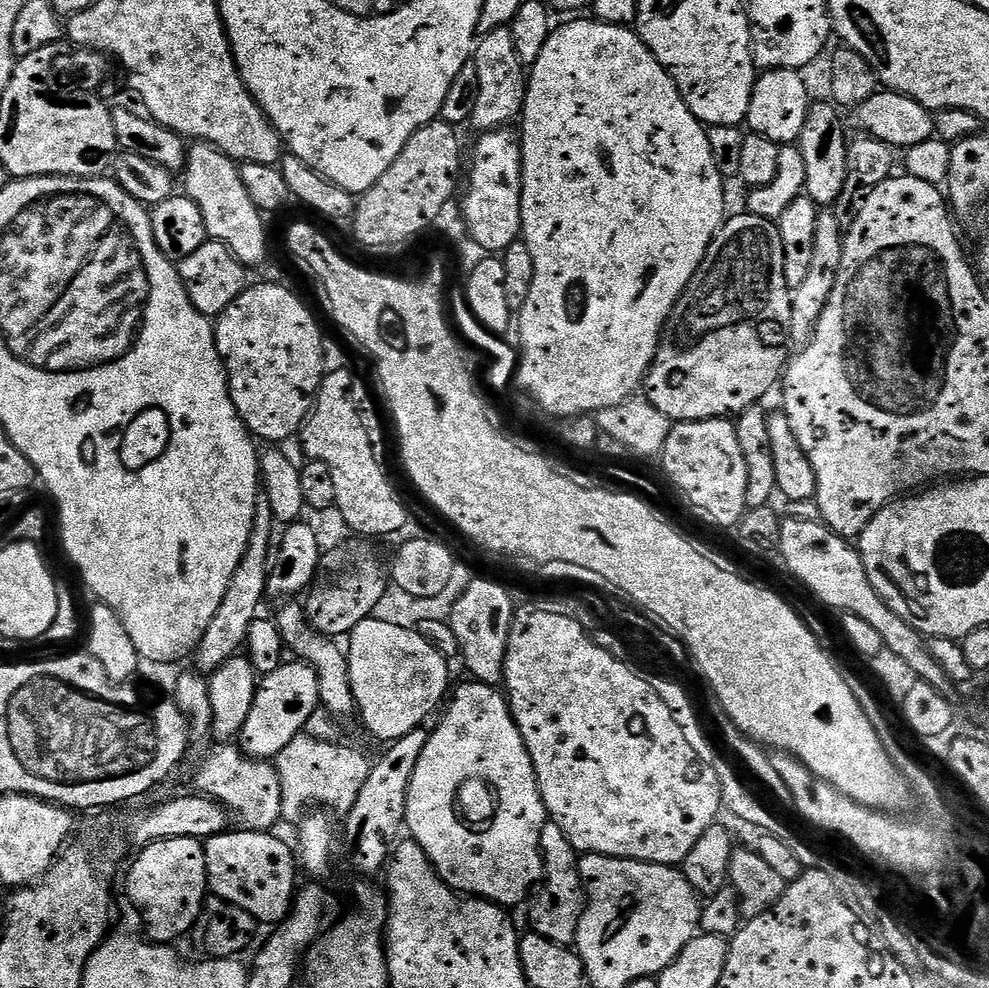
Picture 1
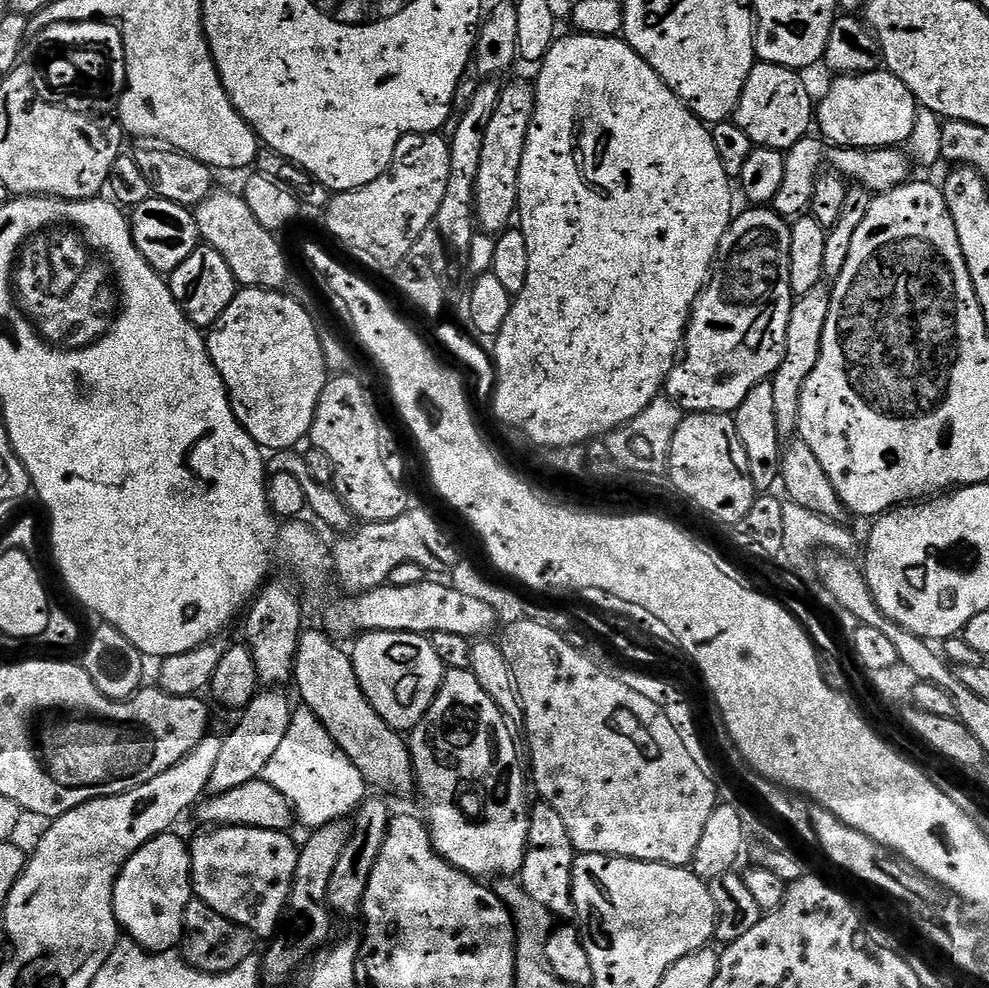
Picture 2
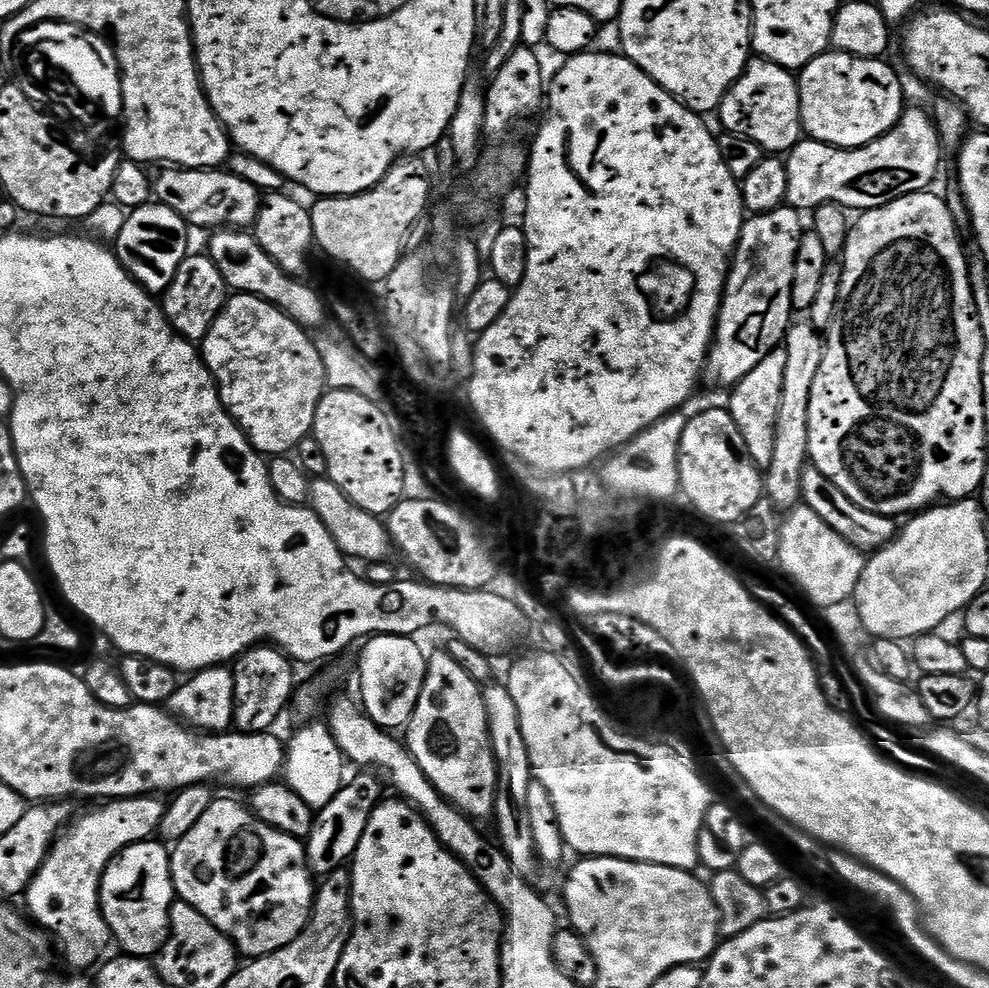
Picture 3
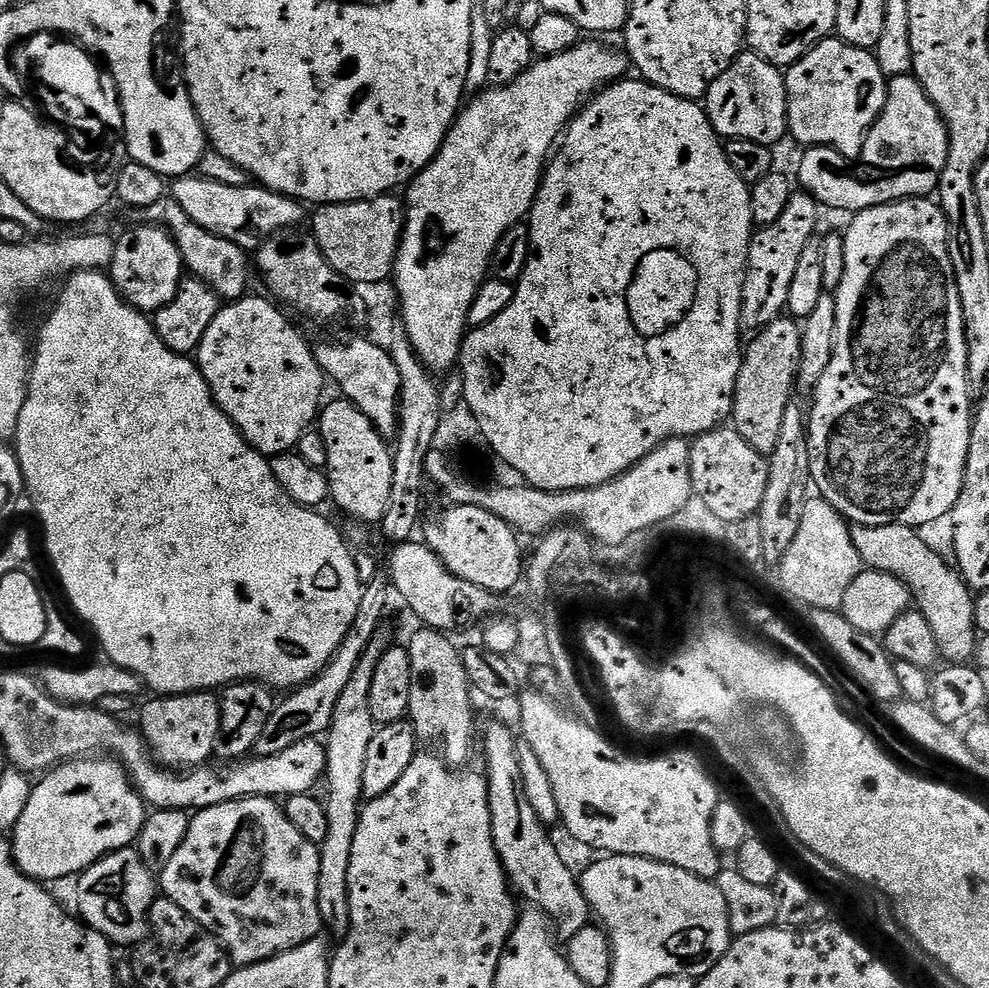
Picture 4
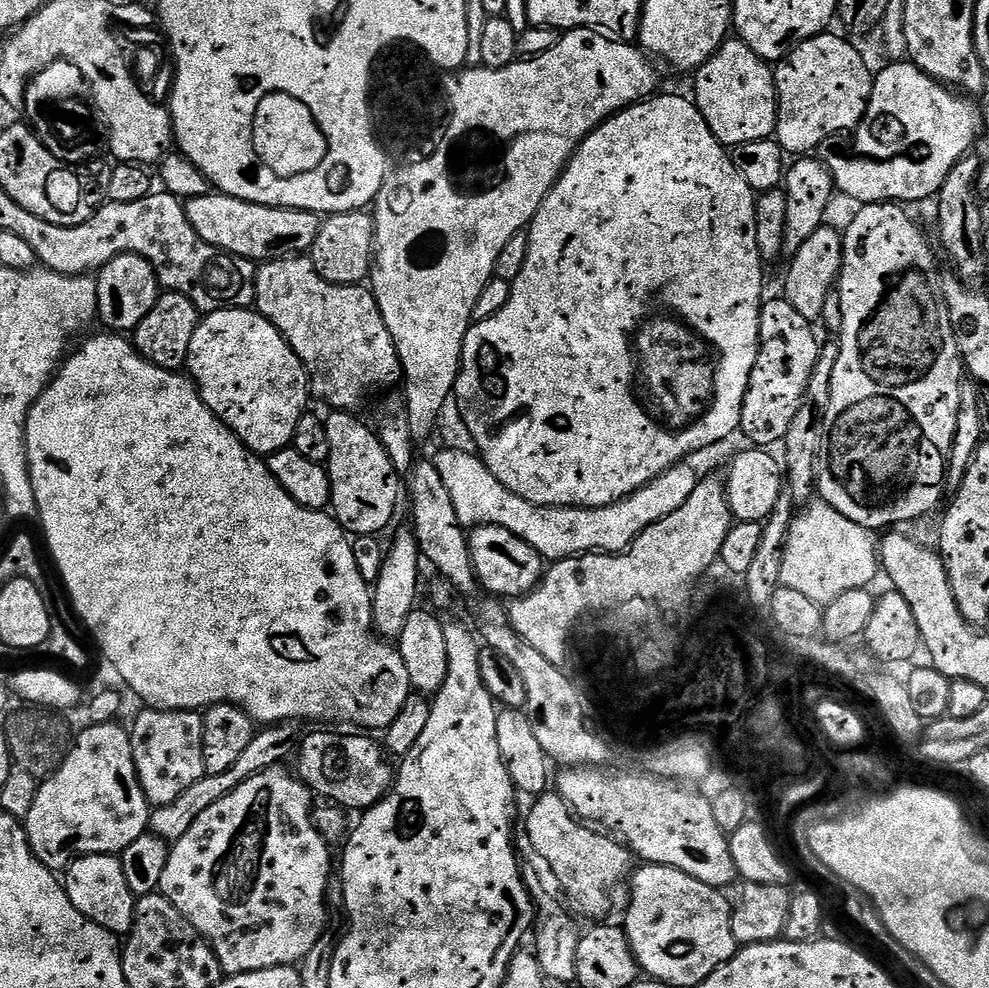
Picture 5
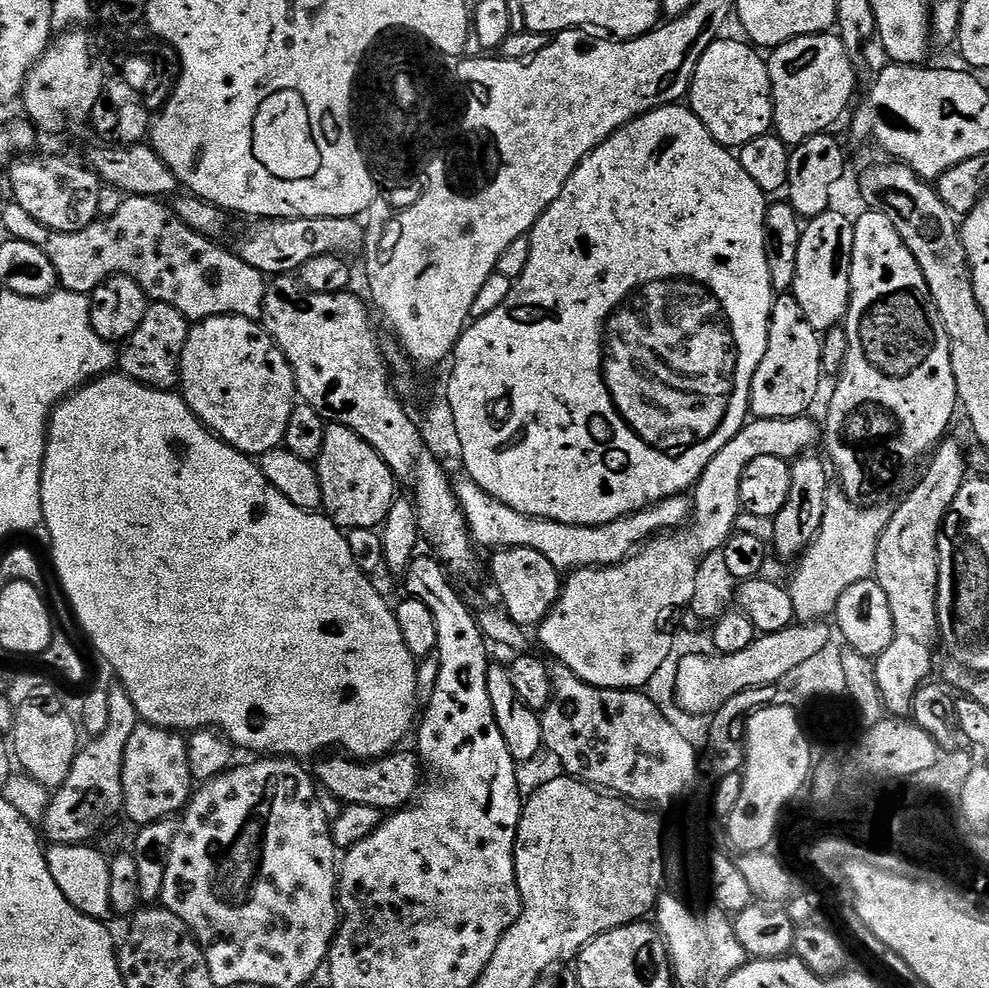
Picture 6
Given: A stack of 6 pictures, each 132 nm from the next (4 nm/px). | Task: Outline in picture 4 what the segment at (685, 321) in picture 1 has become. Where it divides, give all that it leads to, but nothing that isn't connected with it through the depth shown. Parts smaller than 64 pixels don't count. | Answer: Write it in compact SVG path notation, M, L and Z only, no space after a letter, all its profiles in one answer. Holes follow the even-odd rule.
M803 190L793 191L790 202L786 202L786 210L782 210L782 218L770 226L760 228L753 235L740 311L740 326L745 333L761 332L770 322L781 319L788 307L790 281L794 279L802 250L806 250L806 246L817 235L816 223L820 220L820 212L822 208L816 203L816 197Z

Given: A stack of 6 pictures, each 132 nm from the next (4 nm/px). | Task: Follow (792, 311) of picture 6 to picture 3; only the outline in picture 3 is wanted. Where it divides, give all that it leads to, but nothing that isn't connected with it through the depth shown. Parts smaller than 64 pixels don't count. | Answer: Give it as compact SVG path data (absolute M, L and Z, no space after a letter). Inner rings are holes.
M783 347L775 348L742 382L731 389L732 401L726 404L728 413L734 418L734 426L742 434L742 442L746 442L746 450L750 458L761 470L770 466L774 459L774 438L778 434L778 406L782 402L782 381L786 374L786 354Z

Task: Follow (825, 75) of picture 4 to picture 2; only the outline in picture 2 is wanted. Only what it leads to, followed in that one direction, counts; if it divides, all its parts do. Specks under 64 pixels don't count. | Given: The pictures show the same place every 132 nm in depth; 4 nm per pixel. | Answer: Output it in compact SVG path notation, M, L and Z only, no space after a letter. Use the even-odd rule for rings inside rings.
M877 70L867 72L861 76L836 76L833 84L824 92L824 97L819 97L814 108L814 120L820 124L819 135L829 145L838 148L858 148L871 150L873 148L895 148L904 146L914 130L918 105L905 86L893 72Z

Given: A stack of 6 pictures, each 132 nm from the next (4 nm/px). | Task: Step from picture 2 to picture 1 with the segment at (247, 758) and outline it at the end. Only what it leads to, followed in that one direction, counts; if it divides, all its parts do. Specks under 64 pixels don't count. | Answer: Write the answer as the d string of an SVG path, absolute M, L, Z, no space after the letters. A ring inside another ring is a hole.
M285 662L278 670L267 673L259 681L254 706L242 726L238 740L247 756L271 761L285 750L294 738L303 733L310 716L321 707L318 694L318 674L309 664Z

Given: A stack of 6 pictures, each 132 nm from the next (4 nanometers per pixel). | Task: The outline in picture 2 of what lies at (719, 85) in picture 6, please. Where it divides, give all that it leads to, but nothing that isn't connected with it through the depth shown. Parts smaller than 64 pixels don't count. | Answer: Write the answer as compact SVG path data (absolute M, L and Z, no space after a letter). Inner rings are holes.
M756 63L746 78L742 98L736 107L734 122L761 148L793 148L809 135L808 127L814 124L814 96L808 93L808 84L795 68L777 64Z

